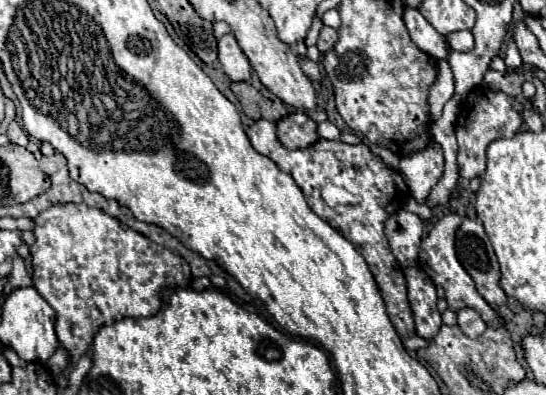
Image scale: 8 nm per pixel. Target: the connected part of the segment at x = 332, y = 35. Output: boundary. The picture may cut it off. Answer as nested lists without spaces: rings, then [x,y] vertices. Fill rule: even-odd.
[[[321,26],[321,34],[319,34],[319,40],[317,40],[317,48],[325,54],[329,52],[337,42],[337,32],[329,26]]]

